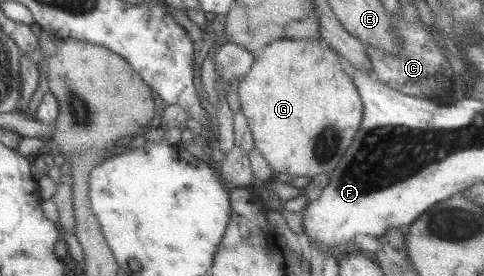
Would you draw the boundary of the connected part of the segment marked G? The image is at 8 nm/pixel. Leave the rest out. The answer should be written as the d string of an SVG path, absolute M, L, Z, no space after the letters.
M279 38L269 42L263 53L257 57L255 66L251 69L251 72L239 81L238 94L243 112L248 117L249 124L251 124L256 147L268 163L269 172L272 175L289 173L289 175L295 175L297 177L311 178L315 177L315 175L321 175L321 173L330 172L337 165L339 159L344 156L345 150L352 143L355 137L355 131L357 131L357 127L361 123L361 111L363 111L361 98L359 98L359 94L357 94L357 90L355 90L355 86L351 82L350 75L345 71L345 64L333 49L321 48L319 46L319 39L298 40Z

